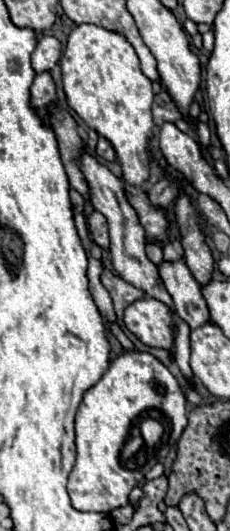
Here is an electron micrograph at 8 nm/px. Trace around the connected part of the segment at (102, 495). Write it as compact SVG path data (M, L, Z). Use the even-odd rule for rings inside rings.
M124 351L122 355L118 355L110 369L102 375L102 379L86 391L84 399L82 399L82 405L76 413L76 449L78 449L78 457L76 457L76 465L68 477L68 493L70 493L70 499L72 499L72 507L78 509L78 511L96 511L96 513L112 513L114 509L120 509L120 507L126 507L130 503L128 495L130 491L140 483L144 481L144 467L130 467L128 463L122 463L120 459L120 453L122 453L122 447L126 443L126 437L128 437L128 431L130 431L130 425L132 421L146 409L162 409L162 415L164 415L164 421L168 419L170 423L170 429L176 427L176 437L168 437L166 445L163 445L156 452L157 461L163 461L166 458L172 443L178 441L178 437L182 435L184 427L186 427L186 399L184 399L184 393L180 389L180 383L176 381L176 377L156 359L152 357L150 353L136 353L136 351Z

